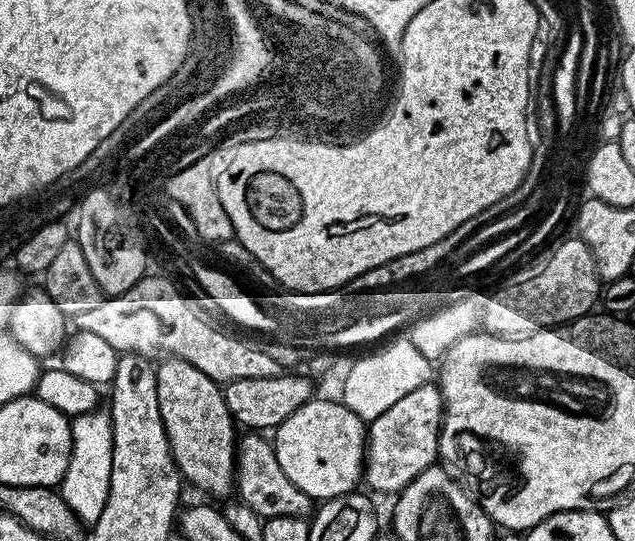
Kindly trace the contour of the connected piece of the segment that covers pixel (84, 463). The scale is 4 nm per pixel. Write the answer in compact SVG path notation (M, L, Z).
M97 412L89 416L77 416L71 422L73 428L73 455L69 467L59 483L59 493L82 523L92 524L99 520L103 504L107 500L111 480L111 456L113 455L113 424L108 413Z

